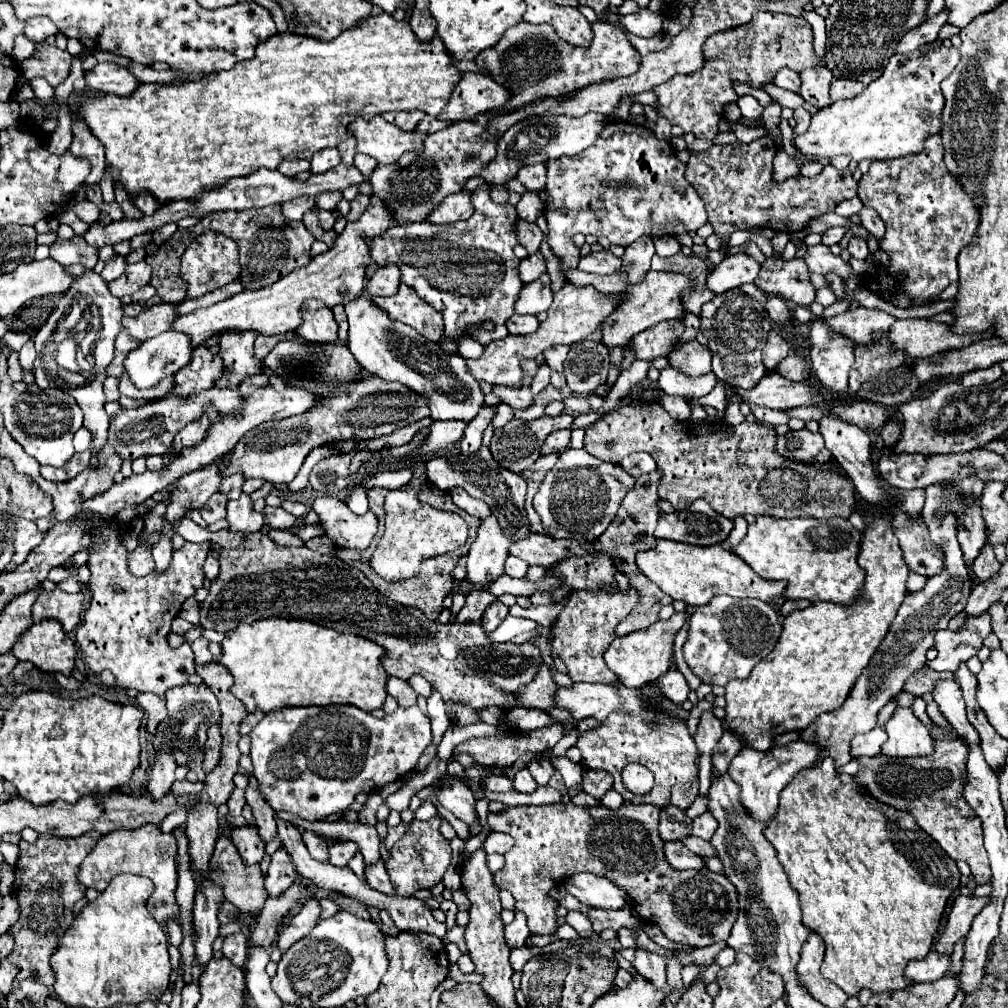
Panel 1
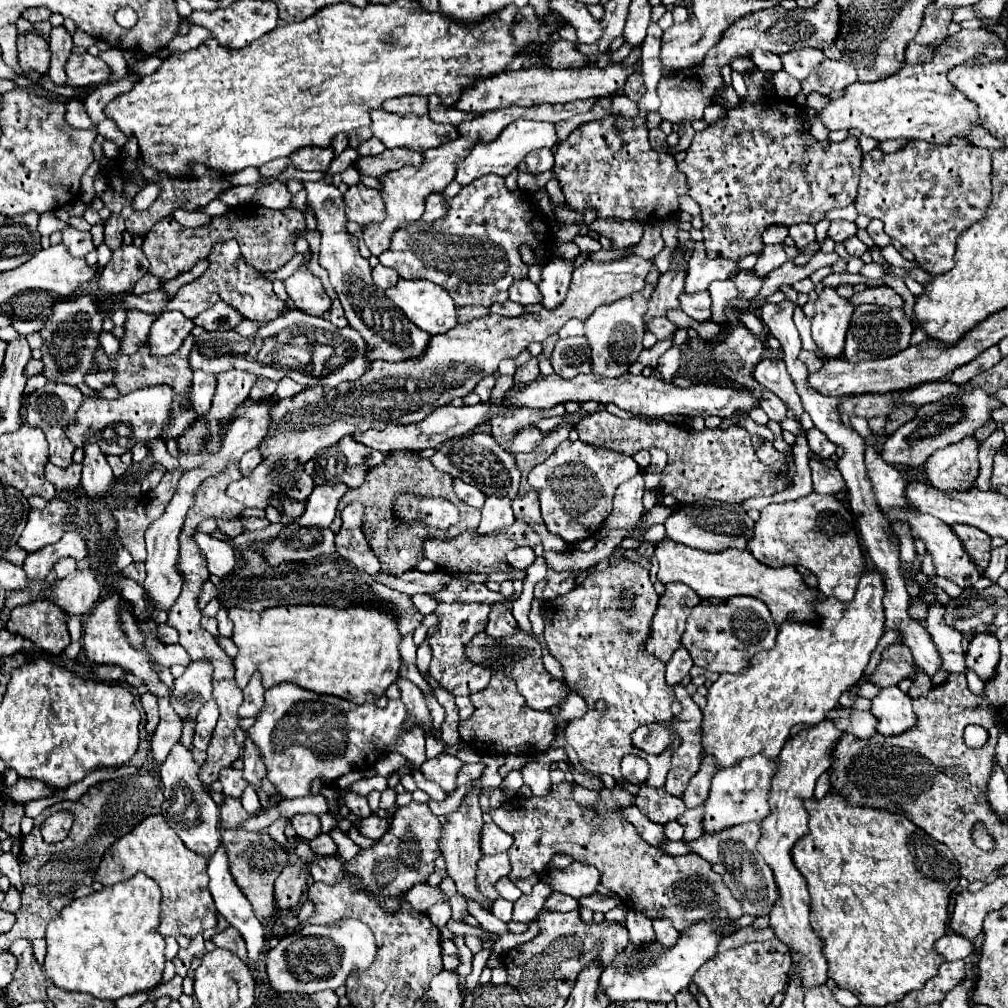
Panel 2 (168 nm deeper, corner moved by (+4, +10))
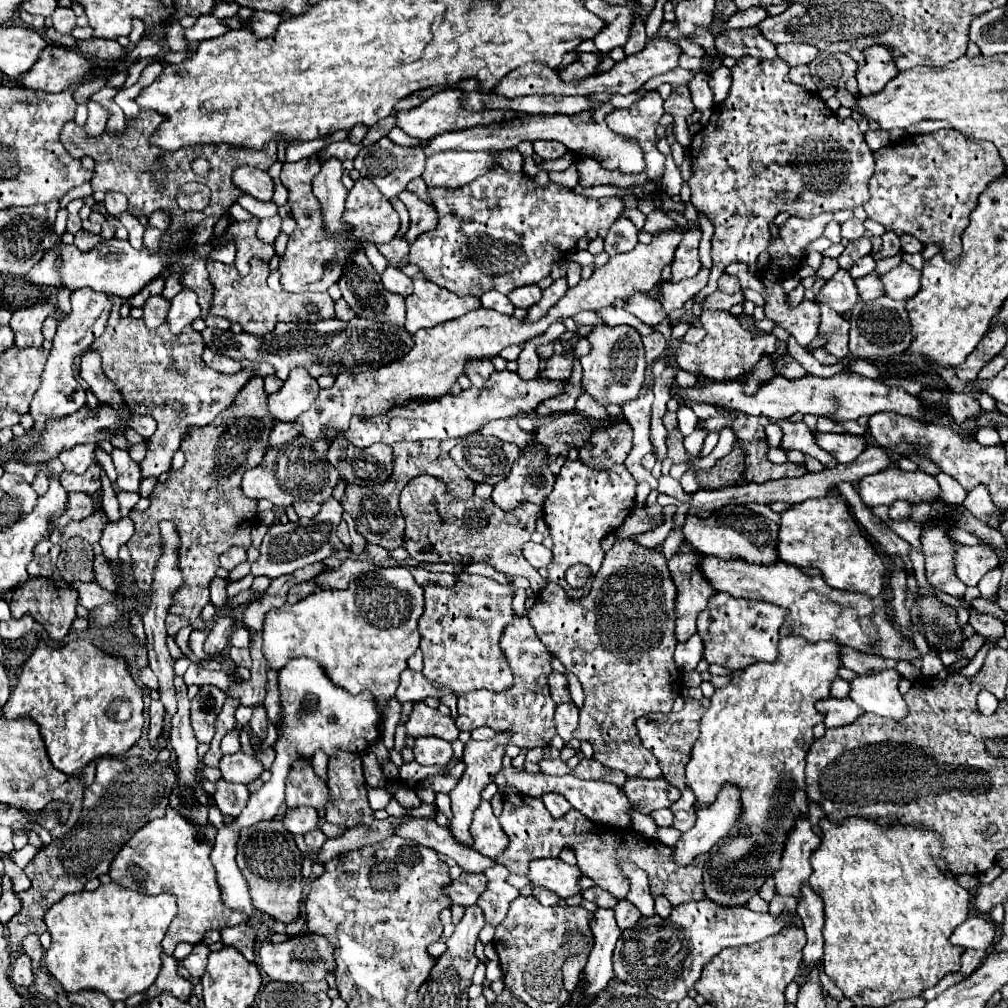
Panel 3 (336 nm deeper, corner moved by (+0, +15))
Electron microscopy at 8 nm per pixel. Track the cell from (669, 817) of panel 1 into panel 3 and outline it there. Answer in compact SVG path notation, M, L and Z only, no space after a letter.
M629 777L627 785L623 785L625 795L629 797L631 805L639 813L653 813L655 809L665 809L671 807L679 797L679 789L675 789L671 783L665 779L635 779Z

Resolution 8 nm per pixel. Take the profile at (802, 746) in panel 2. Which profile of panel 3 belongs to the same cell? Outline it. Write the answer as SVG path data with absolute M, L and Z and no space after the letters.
M799 817L787 833L787 841L781 853L781 865L771 875L777 895L791 895L797 901L801 899L801 887L813 873L809 857L815 847L819 847L819 835L811 829L807 817Z

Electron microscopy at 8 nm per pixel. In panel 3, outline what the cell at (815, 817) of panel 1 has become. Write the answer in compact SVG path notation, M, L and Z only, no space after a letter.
M823 817L819 827L821 827L821 845L811 855L813 875L809 879L809 885L823 899L823 905L825 905L825 927L823 927L825 955L823 955L823 971L831 979L835 979L837 987L841 987L845 997L851 999L855 1007L887 1007L887 1005L891 1005L897 999L917 997L927 987L933 987L945 973L955 973L959 969L959 957L961 957L963 949L949 945L949 935L951 935L951 931L959 923L963 923L969 917L971 895L969 895L967 889L963 889L957 883L957 877L951 871L947 871L949 869L947 859L941 859L941 853L943 853L943 839L941 839L941 835L937 831L933 831L933 829L927 829L921 823L913 823L913 825L889 823L889 825L883 827L881 823L865 819L865 817L847 817L847 819L839 821L839 823L829 821L829 817Z

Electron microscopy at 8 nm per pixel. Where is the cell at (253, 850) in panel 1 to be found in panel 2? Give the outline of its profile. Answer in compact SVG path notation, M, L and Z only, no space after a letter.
M223 796L219 814L221 814L221 818L219 818L221 828L237 828L237 826L241 826L241 822L245 822L249 818L249 814L241 806L241 800L231 798L231 796Z

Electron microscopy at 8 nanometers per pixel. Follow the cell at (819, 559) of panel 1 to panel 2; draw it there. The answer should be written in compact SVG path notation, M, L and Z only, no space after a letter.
M815 492L793 502L763 508L755 524L755 536L749 542L749 552L761 564L773 568L803 566L811 570L819 580L819 592L843 602L855 596L859 578L865 572L865 558L863 550L859 554L859 536L849 506L835 496Z

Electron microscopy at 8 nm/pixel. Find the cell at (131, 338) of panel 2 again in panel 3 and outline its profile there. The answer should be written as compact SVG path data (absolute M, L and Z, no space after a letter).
M153 295L147 299L147 303L143 305L143 321L147 329L157 329L159 325L163 325L169 305L171 303L167 303L167 299L163 299L161 295Z

